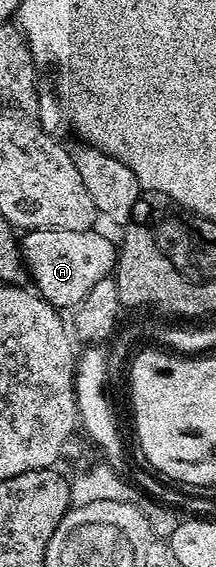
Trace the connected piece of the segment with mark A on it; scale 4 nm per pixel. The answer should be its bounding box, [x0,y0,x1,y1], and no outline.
[20,229,119,309]

